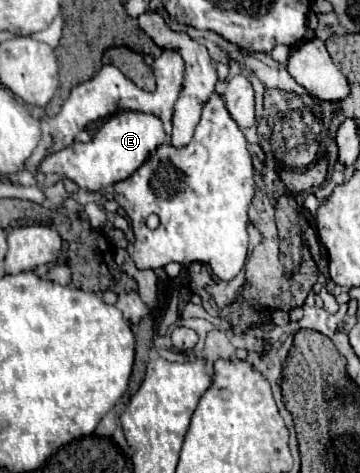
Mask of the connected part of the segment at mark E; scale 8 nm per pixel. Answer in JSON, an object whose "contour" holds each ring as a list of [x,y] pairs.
{"contour":[[[124,110],[110,116],[90,142],[86,144],[74,142],[64,150],[46,156],[40,164],[40,170],[44,174],[50,174],[50,172],[62,174],[74,180],[80,188],[98,192],[100,188],[112,186],[114,182],[128,178],[150,156],[150,152],[154,152],[164,142],[166,142],[166,134],[158,116]]]}

